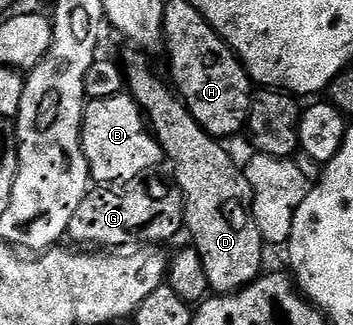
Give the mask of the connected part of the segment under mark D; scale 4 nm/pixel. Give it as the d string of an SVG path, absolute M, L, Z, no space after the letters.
M128 50L125 64L125 87L135 104L143 112L143 118L149 124L149 130L159 142L166 162L171 162L175 170L174 182L183 195L183 222L186 234L191 234L190 242L201 253L201 262L205 265L205 274L209 276L209 285L217 295L232 295L234 291L247 287L253 280L264 274L263 250L265 244L261 237L261 229L257 229L257 221L253 217L253 193L247 180L246 170L235 164L235 159L226 151L224 144L214 139L189 113L186 103L173 90L172 84L163 79L151 68L146 54L138 50Z

